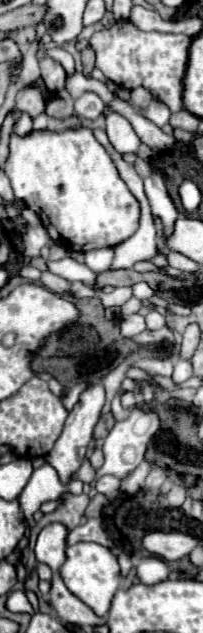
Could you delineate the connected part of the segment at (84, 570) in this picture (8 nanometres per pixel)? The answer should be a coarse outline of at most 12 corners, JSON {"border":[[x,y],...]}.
{"border":[[95,542],[67,548],[65,586],[107,616],[121,586],[115,554]]}

